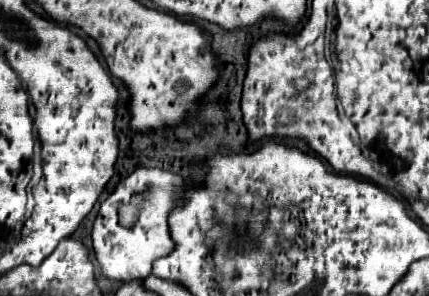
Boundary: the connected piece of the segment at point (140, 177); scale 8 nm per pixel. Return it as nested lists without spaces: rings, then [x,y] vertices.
[[[137,168],[127,176],[115,192],[103,202],[93,224],[93,250],[105,276],[115,280],[145,278],[151,274],[153,262],[171,254],[175,242],[169,234],[167,216],[183,198],[183,178],[159,168]]]

